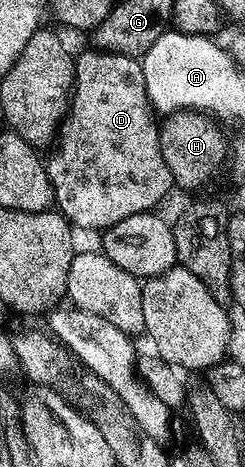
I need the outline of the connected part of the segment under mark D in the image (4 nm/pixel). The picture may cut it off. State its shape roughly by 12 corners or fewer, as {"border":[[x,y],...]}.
{"border":[[88,48],[48,159],[104,232],[174,189],[140,61]]}

